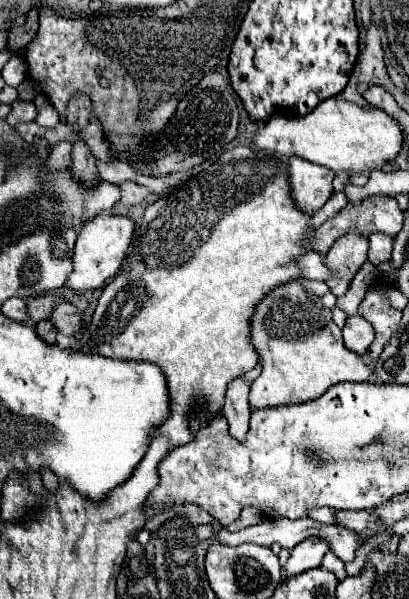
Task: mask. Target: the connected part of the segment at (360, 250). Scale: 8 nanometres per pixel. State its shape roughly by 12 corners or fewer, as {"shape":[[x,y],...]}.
{"shape":[[356,231],[338,237],[324,257],[336,271],[328,287],[348,291],[366,261],[368,239]]}

